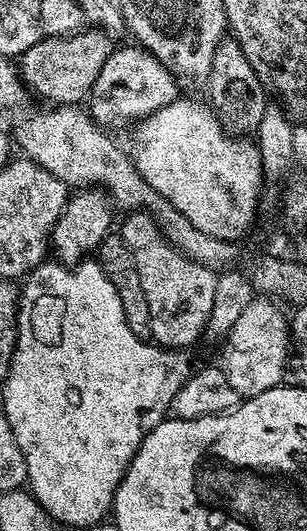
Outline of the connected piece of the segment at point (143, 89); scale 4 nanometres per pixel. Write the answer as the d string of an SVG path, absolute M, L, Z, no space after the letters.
M141 45L111 50L100 77L92 85L88 96L88 114L103 129L137 124L146 116L156 113L164 105L179 98L179 80L151 51Z

